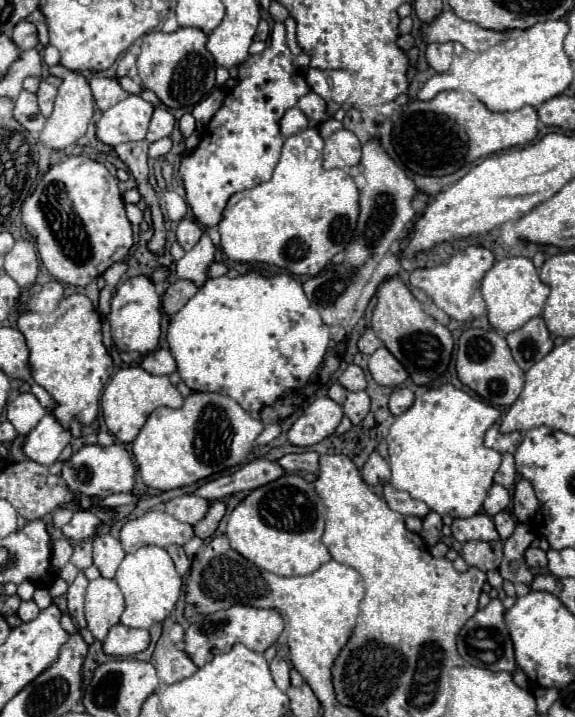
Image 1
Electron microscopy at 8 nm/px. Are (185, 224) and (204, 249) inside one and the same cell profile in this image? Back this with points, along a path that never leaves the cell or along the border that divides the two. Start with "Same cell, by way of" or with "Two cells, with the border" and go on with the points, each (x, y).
Two cells, with the border (186, 252), (194, 248), (194, 245), (198, 243), (200, 237), (202, 237), (203, 234)

